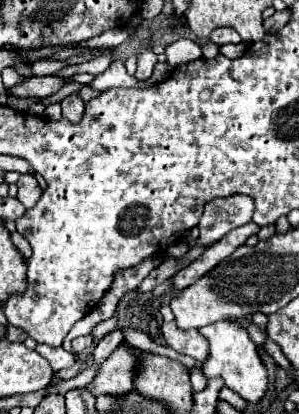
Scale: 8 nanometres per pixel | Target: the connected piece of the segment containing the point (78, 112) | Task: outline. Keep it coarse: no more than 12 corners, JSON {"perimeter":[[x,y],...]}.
{"perimeter":[[73,93],[61,101],[63,119],[79,123],[85,103]]}

